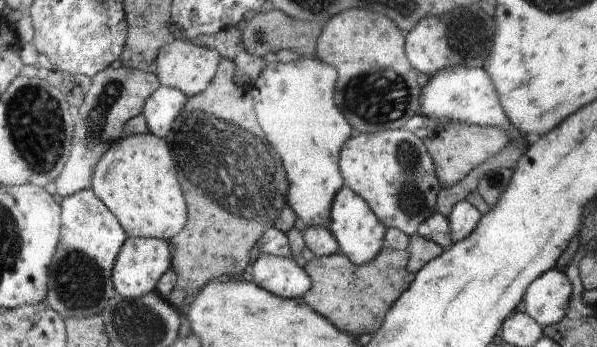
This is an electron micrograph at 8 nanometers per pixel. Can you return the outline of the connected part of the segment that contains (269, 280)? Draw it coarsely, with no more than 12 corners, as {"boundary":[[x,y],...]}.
{"boundary":[[260,253],[253,282],[281,298],[312,288],[293,258]]}

